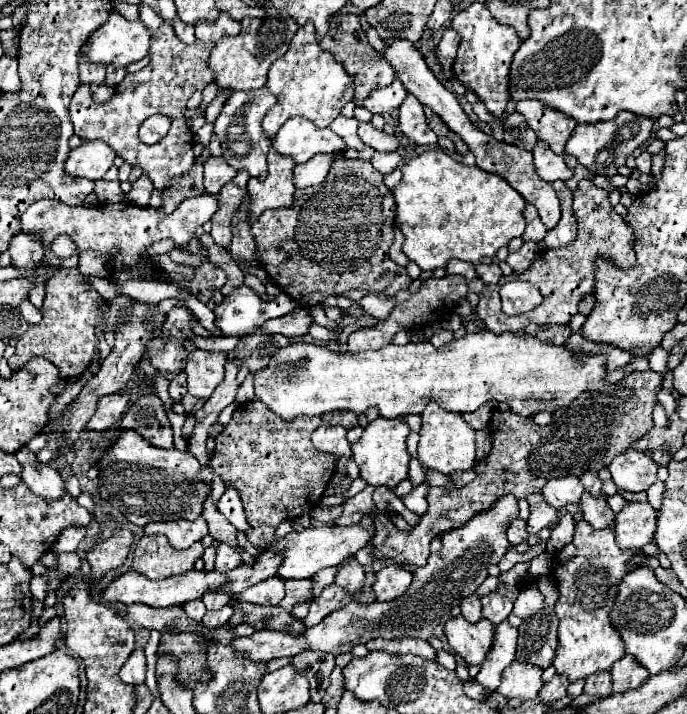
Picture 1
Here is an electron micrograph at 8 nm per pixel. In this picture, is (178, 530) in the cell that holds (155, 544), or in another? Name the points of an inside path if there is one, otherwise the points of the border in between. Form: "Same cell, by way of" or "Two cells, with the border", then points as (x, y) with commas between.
Two cells, with the border (145, 534), (165, 535), (165, 538), (168, 538), (170, 545), (172, 545), (174, 549), (179, 550), (189, 549), (194, 543), (201, 541)

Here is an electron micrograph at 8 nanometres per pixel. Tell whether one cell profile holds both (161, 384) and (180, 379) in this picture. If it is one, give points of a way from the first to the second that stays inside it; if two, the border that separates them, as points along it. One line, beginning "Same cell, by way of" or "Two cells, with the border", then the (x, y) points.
Two cells, with the border (170, 381), (169, 393), (170, 397), (172, 397), (172, 399), (174, 399), (175, 402)

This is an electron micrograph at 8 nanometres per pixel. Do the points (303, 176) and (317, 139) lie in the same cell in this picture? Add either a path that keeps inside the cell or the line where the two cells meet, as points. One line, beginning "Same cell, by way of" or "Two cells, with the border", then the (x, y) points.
Two cells, with the border (295, 164), (307, 163), (310, 159), (312, 159), (312, 157), (314, 157), (314, 155), (320, 153), (333, 153), (334, 151), (346, 148)

